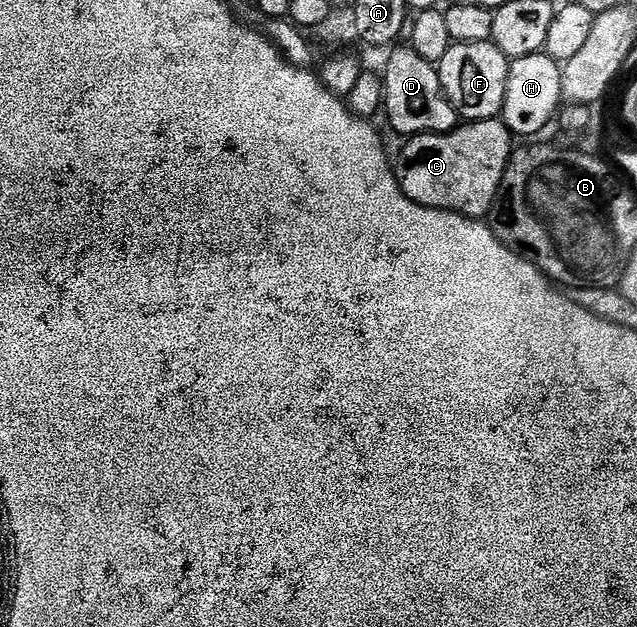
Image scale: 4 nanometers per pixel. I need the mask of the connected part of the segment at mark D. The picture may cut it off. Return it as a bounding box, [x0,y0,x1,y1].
[383,44,460,138]

